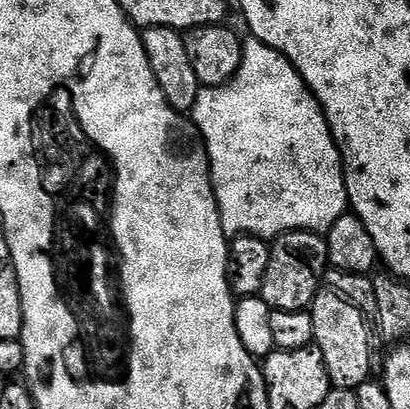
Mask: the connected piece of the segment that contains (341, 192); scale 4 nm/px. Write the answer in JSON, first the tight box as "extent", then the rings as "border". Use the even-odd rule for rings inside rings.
{"extent":[190,36,349,239],"border":[[[248,36],[243,43],[243,58],[241,67],[233,80],[224,85],[200,88],[197,95],[197,103],[191,109],[190,116],[193,118],[195,128],[207,144],[207,158],[211,164],[211,186],[217,199],[217,207],[221,215],[223,229],[229,235],[250,235],[264,239],[274,239],[283,233],[289,233],[292,229],[308,229],[311,233],[322,234],[333,227],[341,215],[348,212],[349,202],[347,188],[345,187],[345,175],[343,174],[343,155],[339,151],[339,145],[331,134],[331,128],[327,122],[327,116],[323,114],[323,108],[319,101],[311,93],[303,81],[303,76],[293,67],[291,60],[283,53],[278,53],[273,47],[261,43],[256,37]]]}

